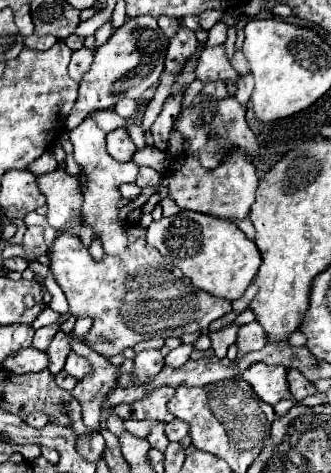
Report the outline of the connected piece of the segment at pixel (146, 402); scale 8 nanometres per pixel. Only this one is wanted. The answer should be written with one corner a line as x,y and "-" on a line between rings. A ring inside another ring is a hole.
159,386
151,390
141,400
135,400
133,404
115,406
113,414
117,414
121,420
157,420
157,422
171,422
175,416
167,410
167,400
171,398
175,390
171,386

